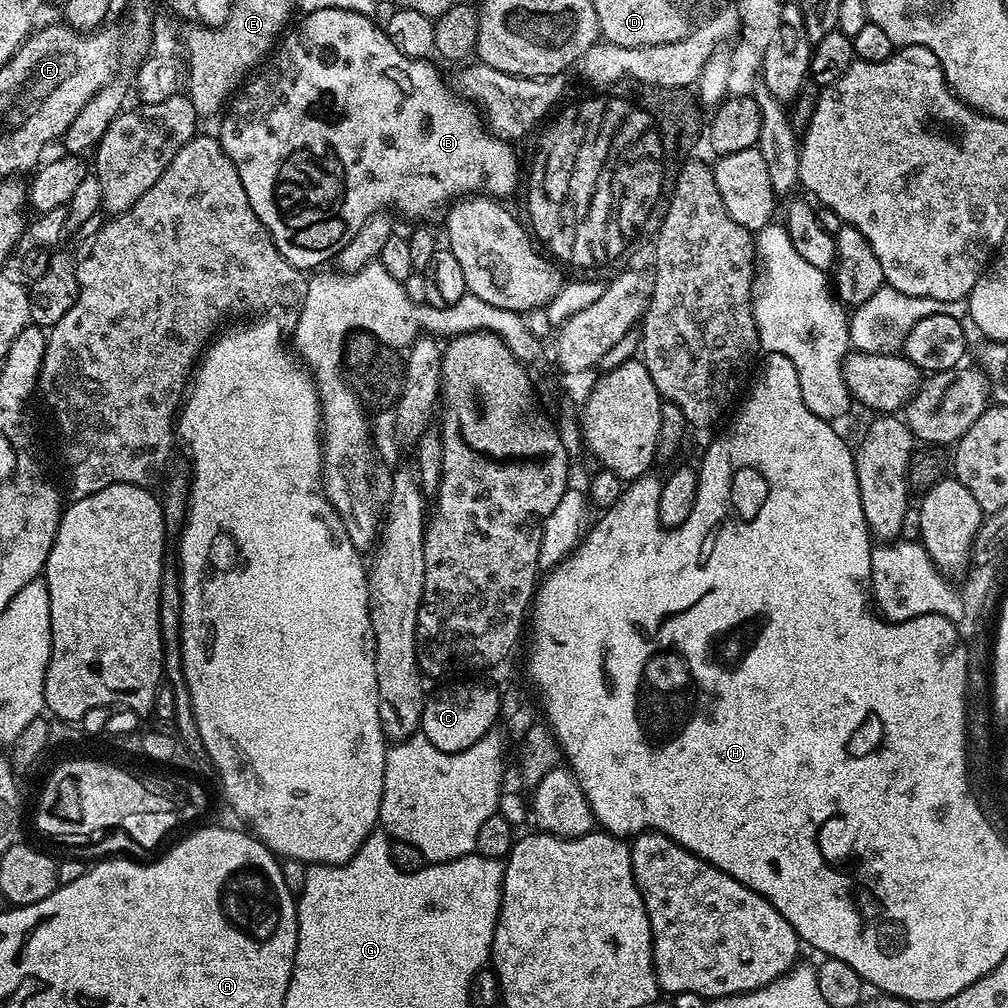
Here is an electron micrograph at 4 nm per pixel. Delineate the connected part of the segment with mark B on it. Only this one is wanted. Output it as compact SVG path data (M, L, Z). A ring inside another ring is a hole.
M327 8L307 13L303 19L304 21L296 29L293 27L275 45L274 51L267 57L263 67L235 93L234 99L223 113L224 121L220 124L220 132L218 131L222 150L228 155L230 162L234 162L238 178L242 178L242 186L246 186L246 198L250 198L254 214L258 214L262 226L266 226L278 250L295 268L316 270L327 265L324 264L327 260L335 261L344 247L354 238L354 234L362 230L365 222L377 212L391 209L391 204L402 215L416 220L412 222L432 222L428 220L434 219L439 214L440 204L447 205L465 194L487 194L493 198L505 198L504 196L510 195L515 190L516 152L512 149L515 147L509 141L502 140L489 131L481 113L479 111L476 113L471 108L473 105L457 95L450 87L449 81L447 84L440 77L440 72L431 64L433 62L431 59L411 60L408 56L404 56L402 50L398 50L398 46L390 42L388 33L383 27L378 28L371 17L357 12Z

